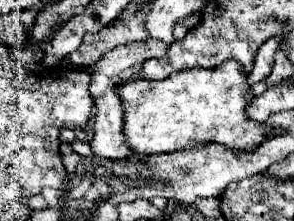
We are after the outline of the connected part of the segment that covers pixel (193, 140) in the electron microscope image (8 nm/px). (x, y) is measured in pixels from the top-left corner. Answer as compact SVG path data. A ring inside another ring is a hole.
M226 61L218 69L192 69L172 73L162 81L130 81L116 89L124 109L126 145L136 157L194 149L206 143L220 143L234 151L252 151L268 133L278 133L264 123L250 121L244 113L252 101L246 73L238 73L236 61Z

